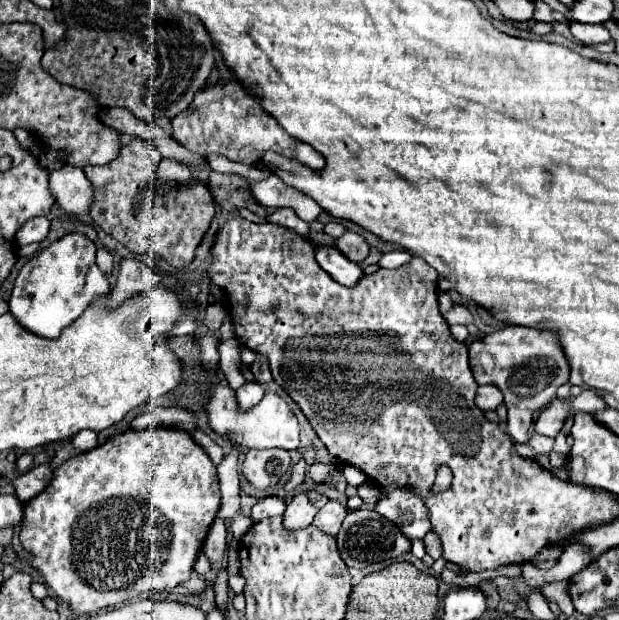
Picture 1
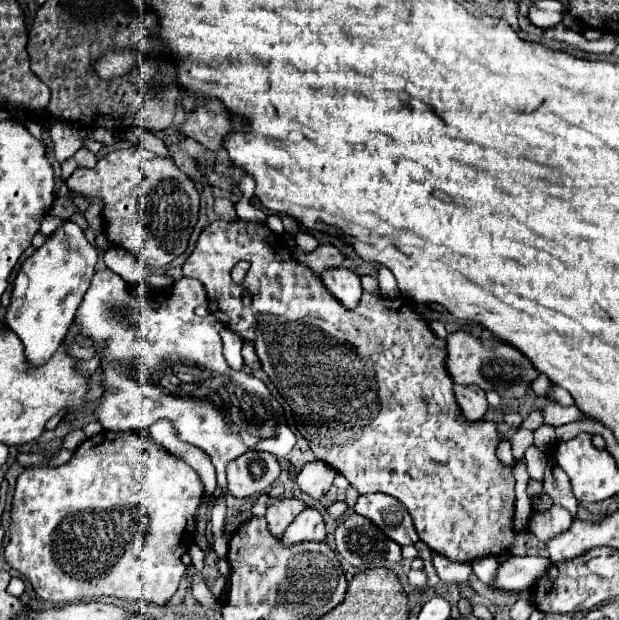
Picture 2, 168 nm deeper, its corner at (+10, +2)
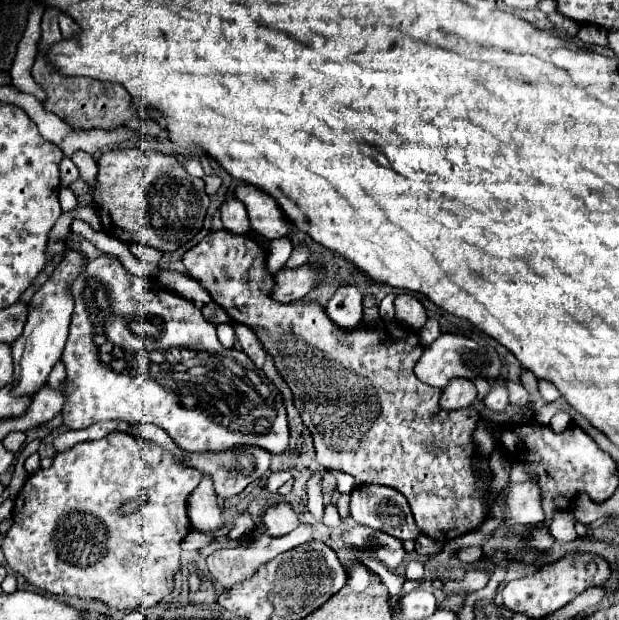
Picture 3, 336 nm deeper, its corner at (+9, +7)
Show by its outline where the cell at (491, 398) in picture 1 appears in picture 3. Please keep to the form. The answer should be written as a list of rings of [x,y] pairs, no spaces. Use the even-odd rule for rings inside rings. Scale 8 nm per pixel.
[[[459,378],[459,380],[451,380],[451,384],[447,384],[447,388],[443,388],[439,406],[445,410],[457,410],[457,408],[465,408],[465,406],[473,404],[475,398],[477,398],[477,390],[475,390],[473,382],[467,378]]]

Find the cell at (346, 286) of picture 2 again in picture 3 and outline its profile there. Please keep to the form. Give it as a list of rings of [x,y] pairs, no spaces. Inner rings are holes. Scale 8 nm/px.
[[[339,286],[327,304],[327,316],[335,326],[353,332],[363,326],[363,296],[355,286]]]

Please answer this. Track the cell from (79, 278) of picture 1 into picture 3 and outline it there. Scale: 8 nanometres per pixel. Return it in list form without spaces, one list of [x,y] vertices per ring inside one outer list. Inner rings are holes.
[[[67,250],[63,262],[59,268],[55,268],[51,280],[47,280],[29,302],[29,318],[25,324],[23,334],[11,344],[13,350],[13,362],[15,362],[15,374],[13,374],[13,396],[33,396],[37,394],[45,384],[53,370],[53,366],[61,360],[63,344],[67,340],[67,328],[73,312],[71,294],[67,292],[67,286],[77,278],[79,270],[83,268],[85,256],[79,250]]]

